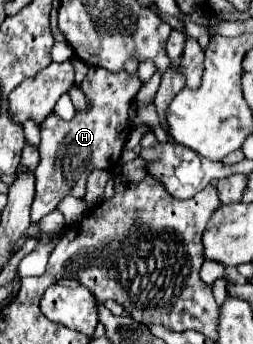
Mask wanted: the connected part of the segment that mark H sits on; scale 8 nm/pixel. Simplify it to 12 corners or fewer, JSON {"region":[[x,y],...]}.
{"region":[[89,67],[89,101],[49,113],[32,222],[119,163],[137,75]]}

